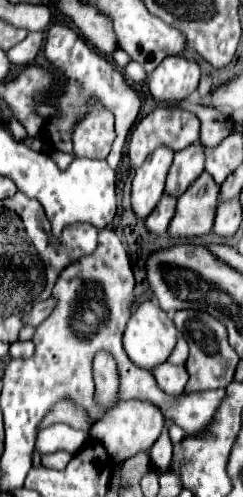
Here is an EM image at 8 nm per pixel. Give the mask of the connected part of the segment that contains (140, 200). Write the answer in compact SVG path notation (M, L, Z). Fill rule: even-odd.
M160 146L136 170L132 182L132 208L140 218L146 218L158 204L158 198L164 194L164 182L172 158L174 152L166 146Z

